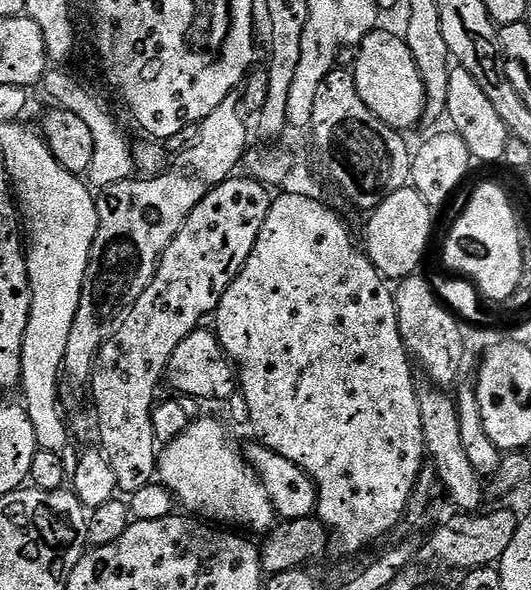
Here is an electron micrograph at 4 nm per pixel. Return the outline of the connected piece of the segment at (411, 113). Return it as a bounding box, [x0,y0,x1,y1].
[353,30,427,133]

